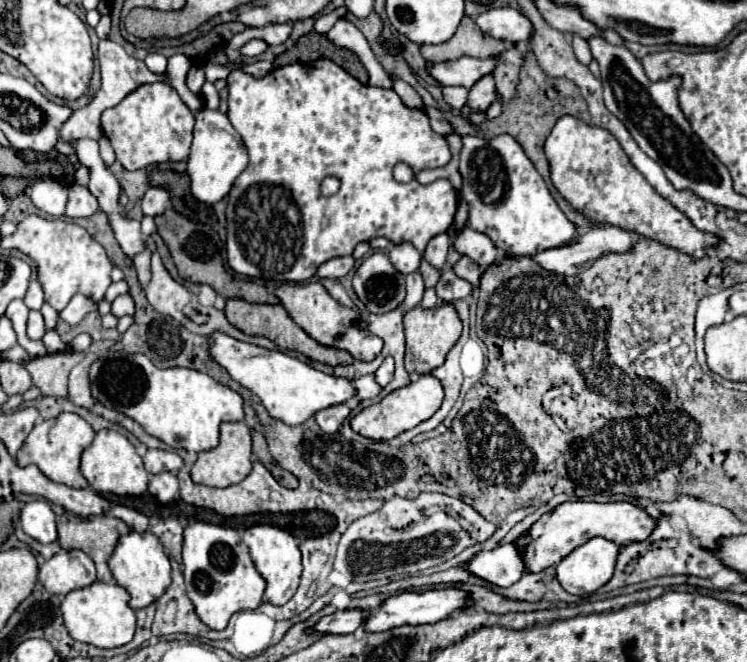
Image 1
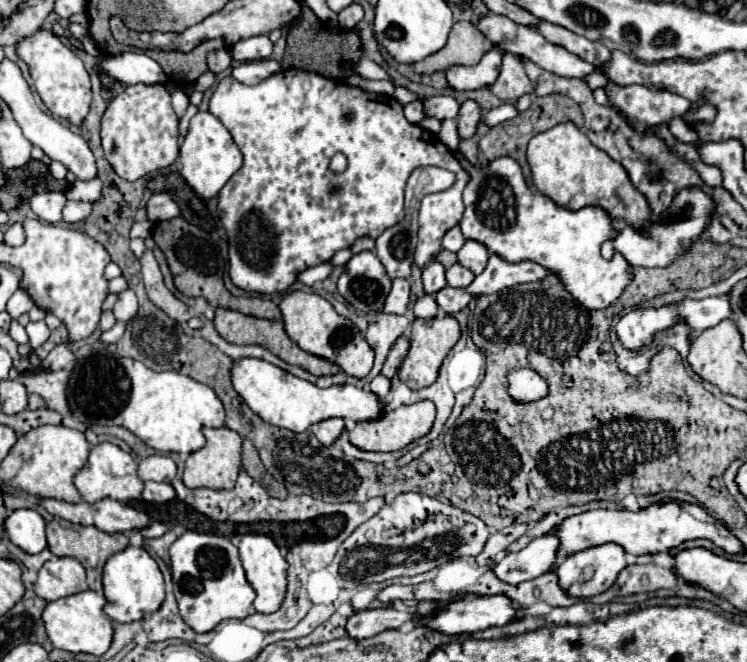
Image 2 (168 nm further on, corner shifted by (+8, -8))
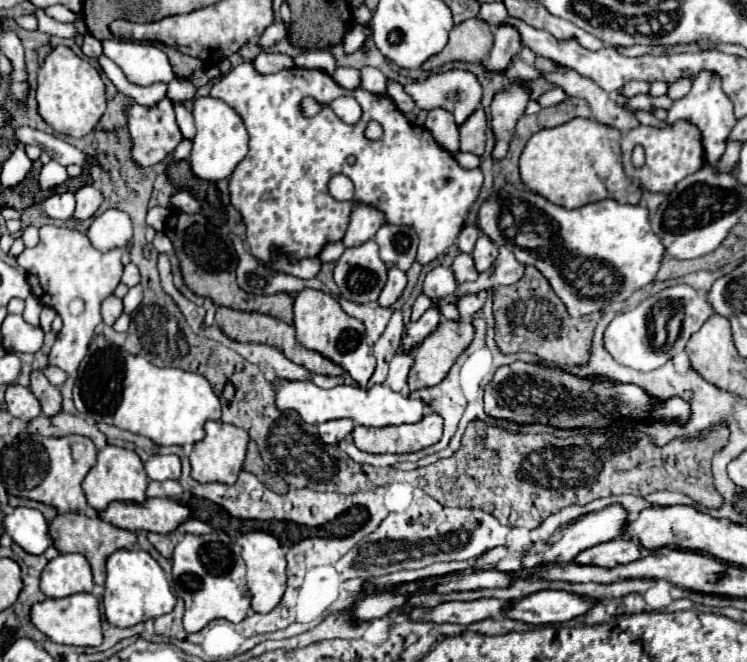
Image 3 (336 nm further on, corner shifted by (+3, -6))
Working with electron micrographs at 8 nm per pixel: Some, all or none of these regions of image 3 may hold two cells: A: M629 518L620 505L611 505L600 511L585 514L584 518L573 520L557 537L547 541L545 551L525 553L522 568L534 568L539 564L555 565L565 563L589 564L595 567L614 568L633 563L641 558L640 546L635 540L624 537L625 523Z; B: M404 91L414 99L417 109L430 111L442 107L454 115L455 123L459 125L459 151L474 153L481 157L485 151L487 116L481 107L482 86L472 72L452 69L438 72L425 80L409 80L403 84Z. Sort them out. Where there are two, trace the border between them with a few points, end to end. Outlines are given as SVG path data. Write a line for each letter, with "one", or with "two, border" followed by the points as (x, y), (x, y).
A: two, border (623, 537), (617, 536), (585, 548), (573, 561)
B: two, border (480, 106), (469, 116), (461, 126)

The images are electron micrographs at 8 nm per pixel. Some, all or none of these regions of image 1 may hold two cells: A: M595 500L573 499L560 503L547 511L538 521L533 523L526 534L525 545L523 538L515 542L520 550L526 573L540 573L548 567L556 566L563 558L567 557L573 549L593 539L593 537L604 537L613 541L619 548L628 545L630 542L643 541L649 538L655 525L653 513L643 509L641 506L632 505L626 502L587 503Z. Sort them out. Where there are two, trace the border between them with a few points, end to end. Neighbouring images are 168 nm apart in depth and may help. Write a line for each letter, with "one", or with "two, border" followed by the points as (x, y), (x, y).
A: one

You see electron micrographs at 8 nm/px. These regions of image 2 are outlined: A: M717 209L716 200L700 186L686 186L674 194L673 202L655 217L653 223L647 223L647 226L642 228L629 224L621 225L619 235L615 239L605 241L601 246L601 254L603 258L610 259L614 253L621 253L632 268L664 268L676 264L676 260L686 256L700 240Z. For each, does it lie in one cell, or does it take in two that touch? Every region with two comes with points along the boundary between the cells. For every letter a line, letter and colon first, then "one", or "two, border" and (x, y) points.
A: one

